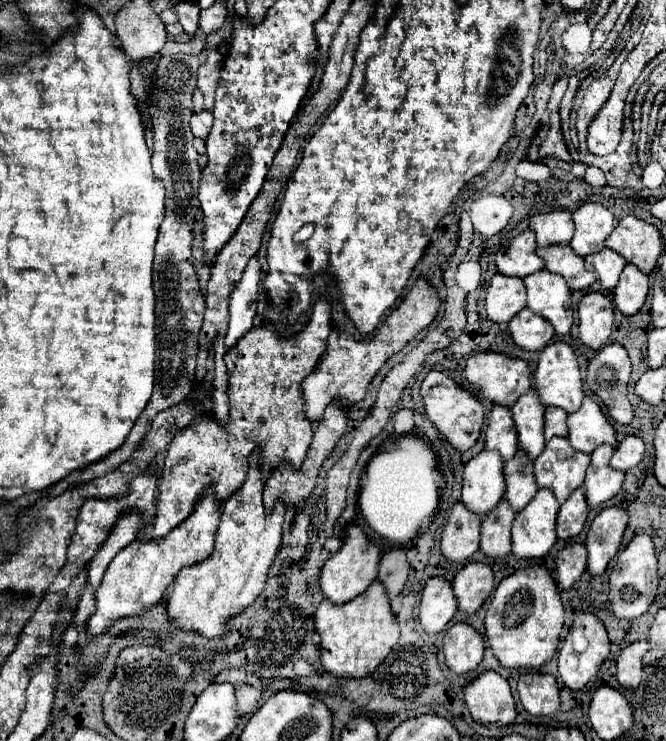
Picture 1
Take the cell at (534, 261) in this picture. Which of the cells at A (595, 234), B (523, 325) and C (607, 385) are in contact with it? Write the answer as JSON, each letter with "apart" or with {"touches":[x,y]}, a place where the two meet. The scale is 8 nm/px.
{"A":"apart","B":"apart","C":"apart"}

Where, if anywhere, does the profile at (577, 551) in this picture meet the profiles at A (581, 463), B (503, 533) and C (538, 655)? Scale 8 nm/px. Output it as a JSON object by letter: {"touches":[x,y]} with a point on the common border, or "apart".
{"A":"apart","B":"apart","C":{"touches":[555,581]}}

